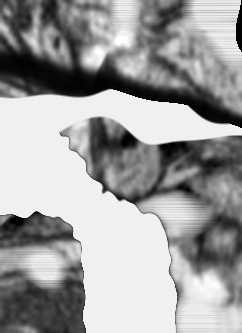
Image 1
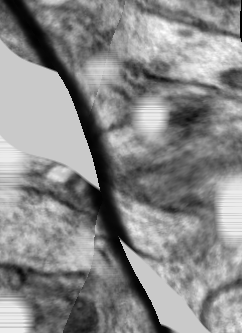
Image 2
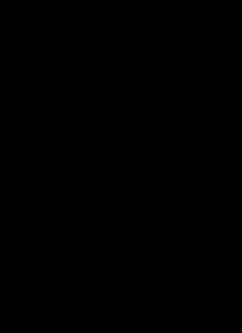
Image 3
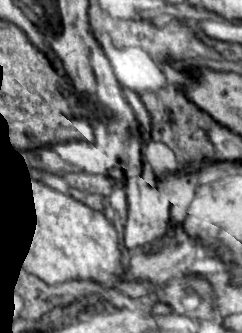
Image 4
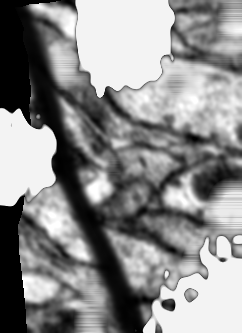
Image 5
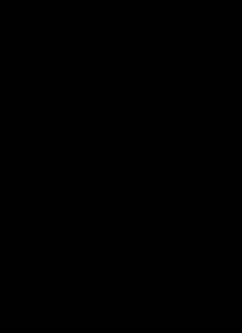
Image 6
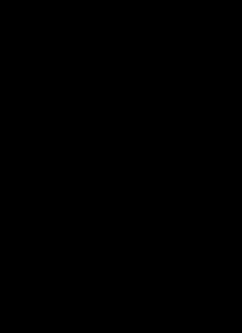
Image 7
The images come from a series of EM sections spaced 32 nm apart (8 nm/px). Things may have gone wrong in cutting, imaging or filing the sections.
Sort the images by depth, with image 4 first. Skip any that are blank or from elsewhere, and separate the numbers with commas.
4, 1, 2, 5

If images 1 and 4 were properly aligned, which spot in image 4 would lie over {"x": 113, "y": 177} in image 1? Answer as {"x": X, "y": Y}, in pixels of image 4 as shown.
{"x": 145, "y": 258}

